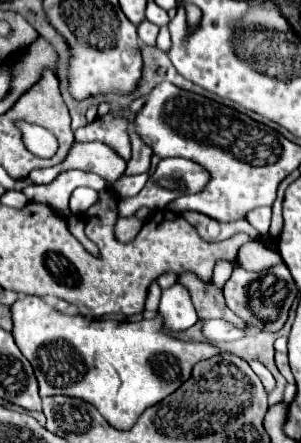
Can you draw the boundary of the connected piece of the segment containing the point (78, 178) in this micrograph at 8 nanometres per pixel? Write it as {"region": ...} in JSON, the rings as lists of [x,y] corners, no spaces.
{"region":[[[66,171],[58,175],[52,183],[48,185],[26,185],[22,193],[34,201],[34,203],[44,203],[52,209],[60,209],[67,216],[72,214],[69,207],[70,195],[76,187],[92,187],[92,189],[106,189],[108,181],[104,177],[98,177],[94,173],[84,173],[84,171]]]}

